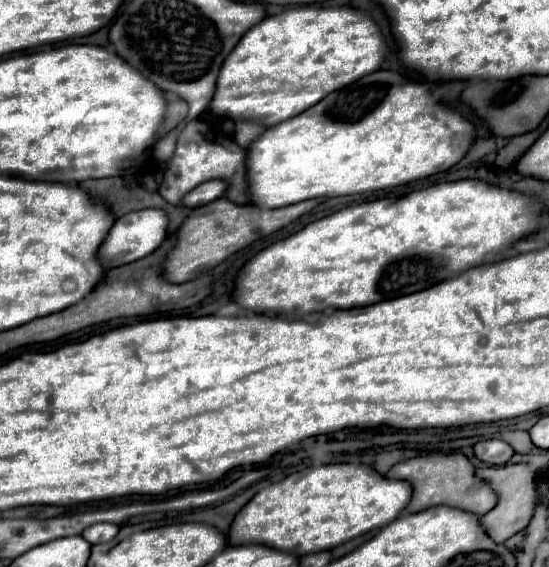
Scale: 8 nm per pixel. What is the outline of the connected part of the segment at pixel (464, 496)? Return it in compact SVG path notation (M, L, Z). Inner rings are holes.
M437 453L437 455L425 455L425 457L413 457L407 461L401 461L393 465L387 473L391 479L407 479L413 483L413 499L407 513L423 511L435 505L449 505L467 509L477 515L485 515L493 505L497 505L497 493L493 493L491 485L485 485L481 477L475 475L473 463L463 453Z

